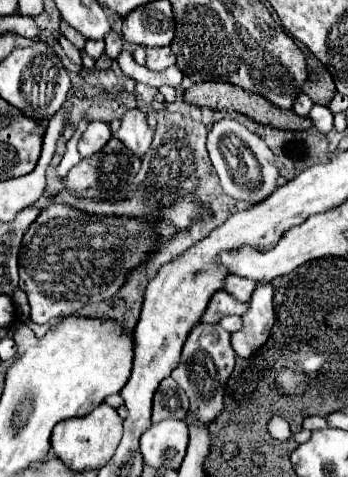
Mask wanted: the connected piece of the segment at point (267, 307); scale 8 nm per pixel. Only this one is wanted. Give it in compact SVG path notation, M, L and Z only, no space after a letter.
M257 285L247 313L241 317L243 327L235 333L231 333L231 345L239 357L251 357L255 349L259 349L273 327L275 321L275 311L273 311L273 285Z

